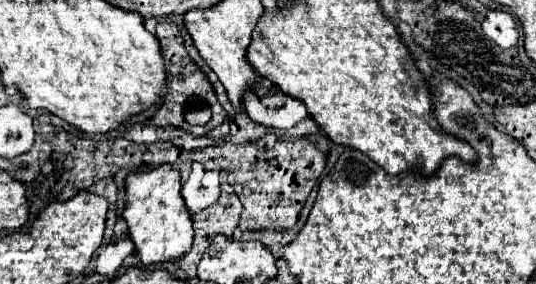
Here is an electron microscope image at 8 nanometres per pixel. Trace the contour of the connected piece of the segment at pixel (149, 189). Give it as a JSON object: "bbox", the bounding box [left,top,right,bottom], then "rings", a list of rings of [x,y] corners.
{"bbox":[124,164,192,266],"rings":[[[162,164],[154,170],[146,170],[146,172],[132,172],[126,178],[126,208],[124,208],[124,220],[128,222],[128,232],[130,238],[134,240],[138,258],[142,260],[142,264],[150,266],[156,264],[158,260],[170,260],[170,258],[178,258],[182,254],[186,254],[192,246],[192,216],[184,204],[184,198],[180,194],[180,170],[174,168],[172,164]]]}

